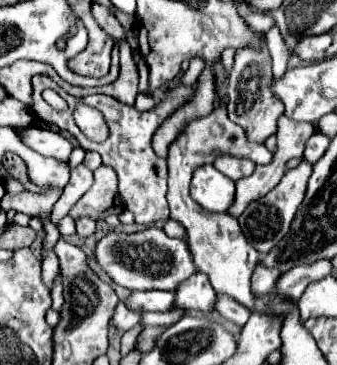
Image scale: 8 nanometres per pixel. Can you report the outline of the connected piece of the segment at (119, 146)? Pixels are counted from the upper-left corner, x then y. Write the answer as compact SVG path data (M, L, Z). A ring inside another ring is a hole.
M33 76L31 80L33 84L33 104L31 104L31 112L43 120L43 122L53 122L57 124L61 130L73 134L77 138L77 142L81 144L81 148L85 150L95 150L101 154L103 158L103 164L105 166L111 166L117 176L119 176L119 196L125 204L127 210L131 210L135 214L135 222L141 224L141 226L149 226L157 220L167 220L169 218L169 208L167 208L167 198L165 198L165 192L167 192L167 162L163 158L157 158L153 154L153 148L151 148L151 136L155 134L155 130L159 128L159 124L163 122L163 118L167 118L169 114L173 114L183 102L187 102L187 98L193 94L193 88L187 88L187 86L173 86L173 88L167 88L163 92L163 100L159 100L155 104L153 110L149 112L137 112L135 106L127 106L119 100L115 100L113 96L105 96L105 94L93 94L93 96L85 96L85 98L75 98L71 94L67 94L63 88L59 88L51 78L47 76ZM45 88L53 88L57 90L59 96L63 96L69 104L67 112L57 112L53 110L41 96L41 92ZM79 104L87 104L91 108L97 108L103 118L105 118L105 124L109 128L109 138L105 142L93 142L89 140L75 124L73 120L73 110L79 106Z

